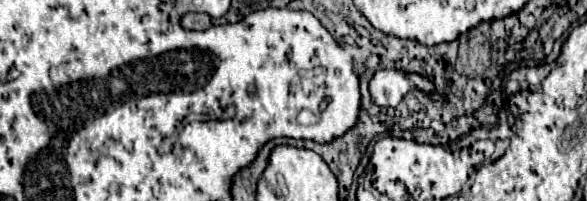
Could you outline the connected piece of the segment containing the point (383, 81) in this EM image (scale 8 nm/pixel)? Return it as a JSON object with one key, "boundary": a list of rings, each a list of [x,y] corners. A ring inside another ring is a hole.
{"boundary":[[[378,70],[370,84],[368,84],[368,90],[370,90],[370,98],[374,104],[386,108],[394,108],[400,104],[400,100],[412,90],[412,88],[420,88],[420,90],[426,90],[434,100],[442,98],[434,84],[428,82],[426,78],[422,76],[392,76],[392,70]]]}

